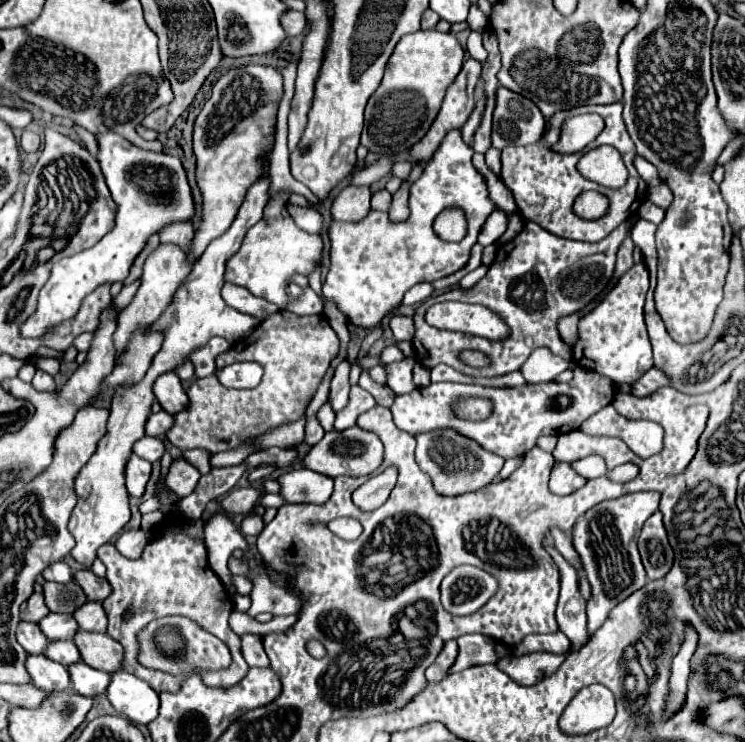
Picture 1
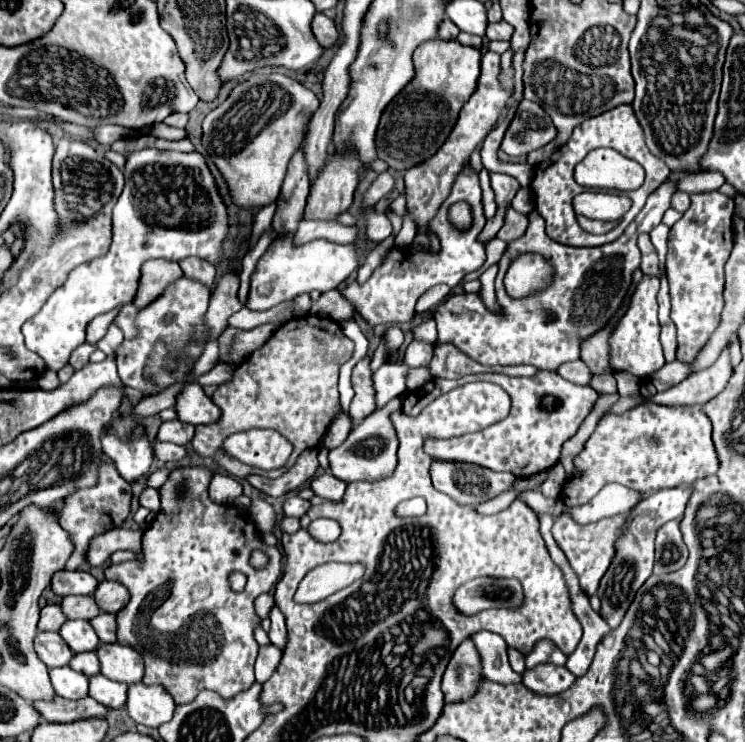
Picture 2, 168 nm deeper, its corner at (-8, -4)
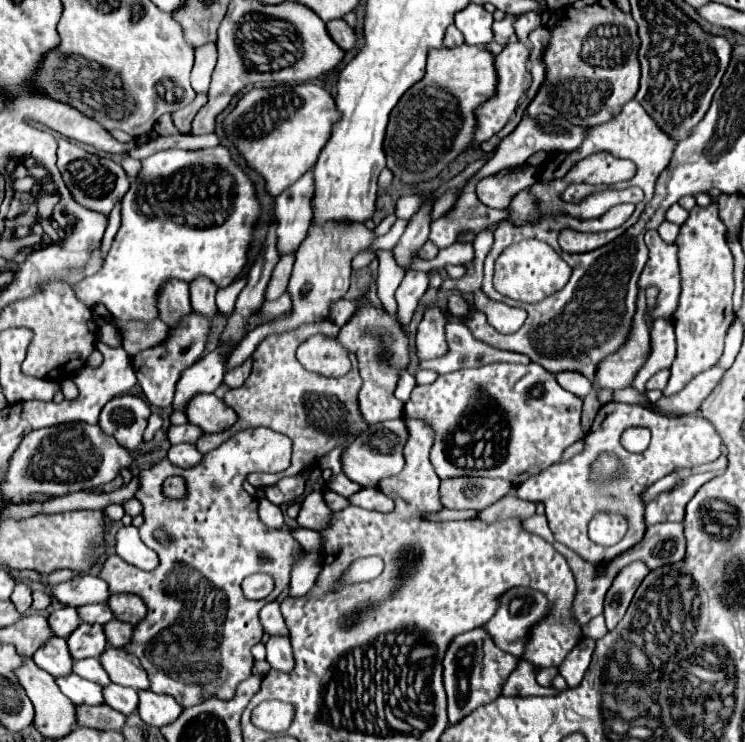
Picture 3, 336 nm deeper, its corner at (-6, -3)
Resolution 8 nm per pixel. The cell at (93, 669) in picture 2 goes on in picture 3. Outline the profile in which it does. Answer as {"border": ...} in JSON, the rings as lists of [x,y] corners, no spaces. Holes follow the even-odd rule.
{"border":[[[84,658],[84,660],[78,660],[74,662],[74,672],[90,682],[96,682],[100,686],[108,686],[110,684],[110,678],[106,674],[106,670],[102,668],[100,660],[96,658]]]}

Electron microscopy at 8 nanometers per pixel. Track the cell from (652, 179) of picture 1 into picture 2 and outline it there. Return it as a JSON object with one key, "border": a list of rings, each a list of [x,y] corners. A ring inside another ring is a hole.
{"border":[[[698,173],[698,175],[682,175],[678,181],[674,181],[674,187],[686,193],[704,193],[718,189],[726,179],[722,173]]]}

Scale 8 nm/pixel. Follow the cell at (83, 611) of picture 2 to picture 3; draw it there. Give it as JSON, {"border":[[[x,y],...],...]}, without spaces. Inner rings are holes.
{"border":[[[86,604],[78,608],[78,614],[84,622],[90,624],[108,624],[112,618],[116,618],[108,604]]]}

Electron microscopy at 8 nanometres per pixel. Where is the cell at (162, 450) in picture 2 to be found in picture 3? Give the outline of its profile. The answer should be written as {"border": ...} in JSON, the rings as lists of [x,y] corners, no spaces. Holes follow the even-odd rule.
{"border":[[[176,444],[176,446],[170,446],[168,460],[180,468],[192,468],[202,460],[202,454],[194,444]]]}

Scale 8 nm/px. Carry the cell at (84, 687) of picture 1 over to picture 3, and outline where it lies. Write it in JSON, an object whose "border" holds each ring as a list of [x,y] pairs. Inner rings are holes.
{"border":[[[110,684],[104,688],[104,700],[108,706],[112,706],[114,710],[122,712],[122,714],[132,714],[136,712],[136,704],[138,704],[138,692],[134,688],[126,688],[126,686],[118,686],[118,684]]]}

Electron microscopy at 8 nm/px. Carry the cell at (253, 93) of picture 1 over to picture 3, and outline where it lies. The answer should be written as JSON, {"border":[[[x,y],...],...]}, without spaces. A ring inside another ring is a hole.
{"border":[[[296,84],[250,90],[226,116],[224,128],[230,146],[236,146],[246,162],[264,176],[268,194],[278,196],[304,172],[314,168],[318,154],[338,120],[340,112],[330,92],[316,84]]]}

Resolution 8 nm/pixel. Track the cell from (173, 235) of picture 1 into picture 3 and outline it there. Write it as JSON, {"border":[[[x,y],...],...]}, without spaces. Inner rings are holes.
{"border":[[[198,278],[196,282],[192,282],[190,286],[190,300],[192,300],[192,308],[196,310],[196,314],[202,314],[206,316],[210,322],[214,320],[218,308],[216,308],[216,302],[214,302],[214,296],[216,296],[218,288],[208,282],[208,278]]]}

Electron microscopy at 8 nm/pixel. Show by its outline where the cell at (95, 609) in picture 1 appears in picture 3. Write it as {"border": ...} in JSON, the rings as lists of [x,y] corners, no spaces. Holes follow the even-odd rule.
{"border":[[[110,620],[108,624],[104,624],[104,632],[110,646],[126,648],[128,640],[132,638],[132,624],[122,622],[122,620]]]}

